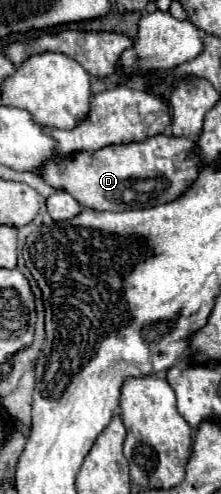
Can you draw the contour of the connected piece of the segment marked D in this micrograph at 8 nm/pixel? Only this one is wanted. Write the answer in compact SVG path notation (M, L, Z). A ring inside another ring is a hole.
M159 134L143 142L105 146L93 154L79 152L71 158L57 160L57 164L49 164L49 168L39 174L47 180L47 184L59 190L67 190L83 208L111 212L131 210L133 206L149 208L173 202L191 188L201 170L201 158L195 148L197 142L191 138ZM183 150L189 154L189 162L185 160L185 168L175 164L177 154L181 154Z

